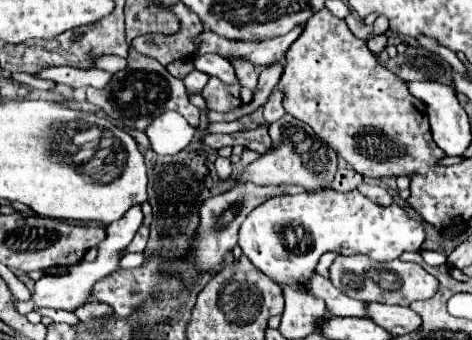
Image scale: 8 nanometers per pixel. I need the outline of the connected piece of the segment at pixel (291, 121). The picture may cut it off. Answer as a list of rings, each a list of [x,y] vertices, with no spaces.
[[[285,114],[281,120],[269,126],[269,134],[273,136],[273,144],[275,144],[273,150],[269,150],[267,154],[259,156],[253,164],[249,164],[247,170],[237,178],[237,182],[243,182],[243,178],[251,178],[251,182],[259,182],[263,186],[265,184],[277,184],[277,186],[299,184],[299,186],[305,186],[307,192],[319,192],[321,188],[327,186],[327,182],[331,182],[337,170],[337,154],[327,142],[323,142],[311,130],[311,126]]]

